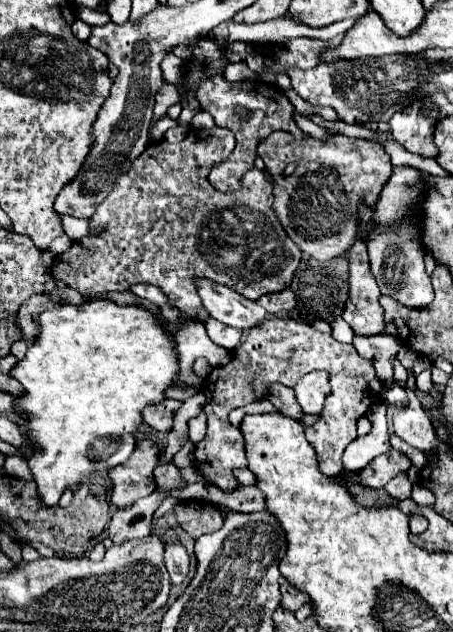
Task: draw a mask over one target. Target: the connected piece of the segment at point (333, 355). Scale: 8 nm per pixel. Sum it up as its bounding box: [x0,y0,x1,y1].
[193,319,383,493]

